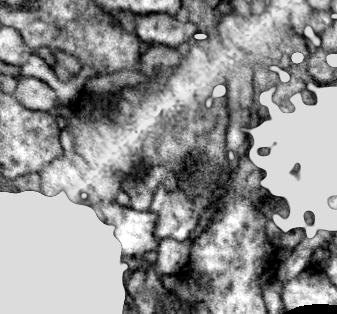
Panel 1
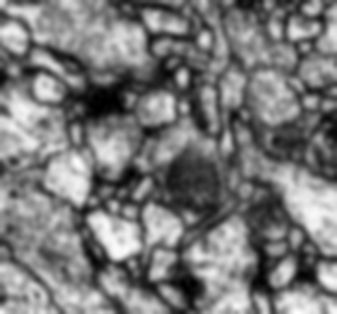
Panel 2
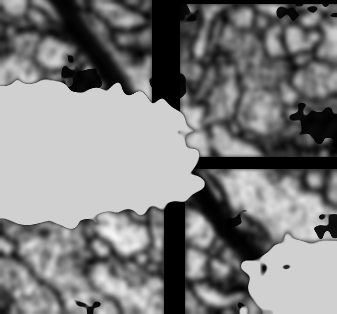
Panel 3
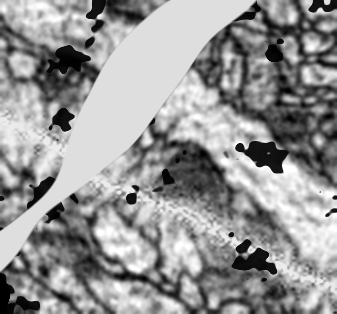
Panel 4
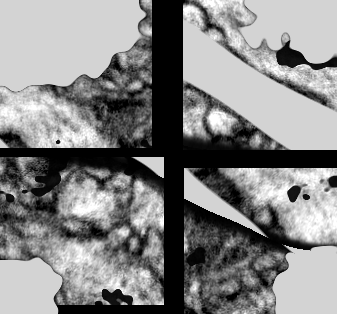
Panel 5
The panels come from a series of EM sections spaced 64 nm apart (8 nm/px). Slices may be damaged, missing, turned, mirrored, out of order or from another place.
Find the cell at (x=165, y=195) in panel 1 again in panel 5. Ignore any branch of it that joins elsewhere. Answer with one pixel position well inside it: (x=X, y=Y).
(x=148, y=207)

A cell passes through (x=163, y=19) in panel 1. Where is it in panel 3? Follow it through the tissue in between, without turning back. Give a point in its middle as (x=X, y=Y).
(x=117, y=17)

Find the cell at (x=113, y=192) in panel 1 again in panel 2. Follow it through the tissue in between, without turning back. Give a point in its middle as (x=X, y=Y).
(x=103, y=191)

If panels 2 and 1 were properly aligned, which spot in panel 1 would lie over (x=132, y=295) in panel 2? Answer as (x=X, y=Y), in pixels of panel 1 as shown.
(x=140, y=288)

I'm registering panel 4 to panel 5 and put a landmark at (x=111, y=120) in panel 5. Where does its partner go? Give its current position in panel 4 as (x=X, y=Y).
(x=284, y=129)

